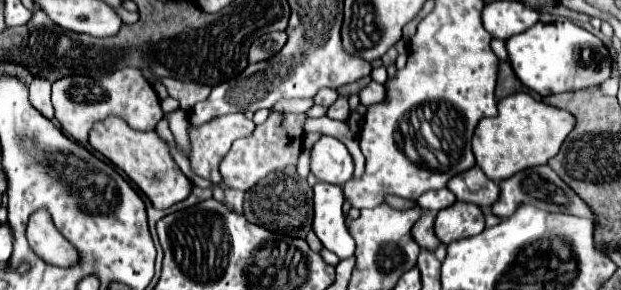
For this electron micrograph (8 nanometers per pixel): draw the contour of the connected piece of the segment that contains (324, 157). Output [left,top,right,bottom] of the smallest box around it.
[310,136,354,186]

